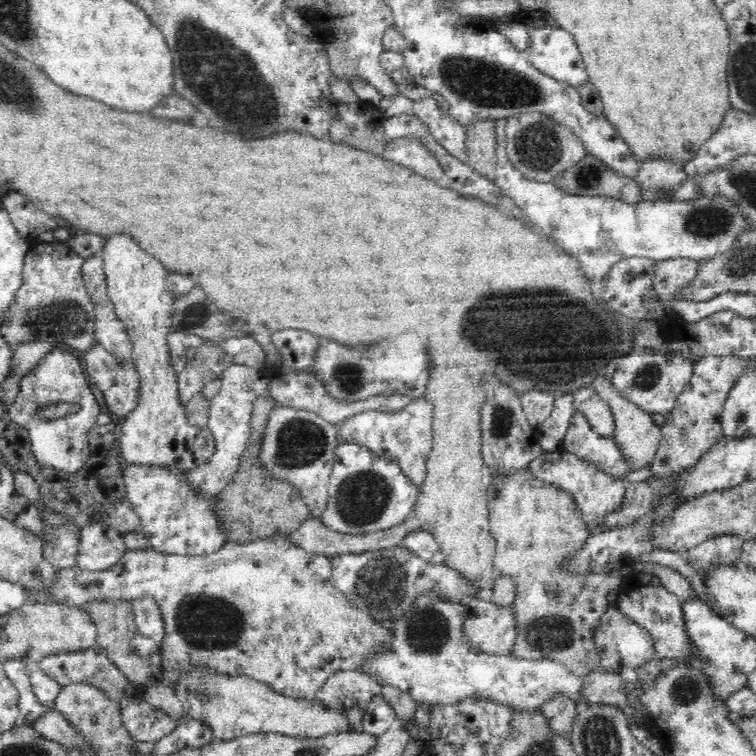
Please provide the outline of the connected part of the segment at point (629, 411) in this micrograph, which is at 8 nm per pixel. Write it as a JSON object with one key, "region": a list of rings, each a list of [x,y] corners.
{"region":[[[604,371],[598,374],[588,386],[591,386],[594,391],[596,391],[602,400],[609,406],[610,411],[614,414],[616,418],[615,433],[613,436],[616,437],[618,444],[623,448],[624,454],[631,460],[633,466],[636,469],[642,468],[646,462],[654,460],[654,455],[656,454],[662,437],[662,426],[658,425],[654,418],[652,418],[652,413],[644,411],[642,406],[638,406],[633,400],[626,398],[621,393],[621,390],[614,384],[613,378],[606,378]]]}

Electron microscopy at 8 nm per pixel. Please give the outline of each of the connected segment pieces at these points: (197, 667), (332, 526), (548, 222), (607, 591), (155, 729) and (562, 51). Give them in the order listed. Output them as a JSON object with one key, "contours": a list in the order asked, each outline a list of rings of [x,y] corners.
{"contours":[[[[188,664],[174,668],[174,683],[177,697],[183,702],[183,710],[213,726],[220,739],[242,736],[254,732],[280,732],[288,736],[324,736],[330,732],[347,730],[344,715],[332,710],[315,698],[296,698],[276,692],[273,686],[245,674],[216,672],[205,664]]],[[[342,442],[335,450],[334,466],[329,476],[328,488],[328,508],[320,518],[330,530],[351,535],[385,531],[398,524],[407,523],[407,516],[412,512],[421,489],[420,486],[409,480],[399,464],[384,460],[375,455],[368,447],[346,442]]],[[[499,119],[497,126],[497,165],[495,181],[500,188],[514,201],[524,216],[529,218],[537,230],[554,236],[568,256],[578,260],[582,273],[588,278],[601,283],[612,272],[611,268],[625,258],[642,257],[658,262],[672,258],[690,258],[700,260],[714,256],[718,252],[726,252],[734,244],[736,236],[742,230],[751,227],[736,205],[728,199],[711,198],[693,200],[692,202],[667,201],[664,199],[644,200],[630,204],[618,200],[614,196],[582,196],[566,192],[558,188],[553,181],[542,182],[526,176],[511,160],[507,153],[506,120]]],[[[528,466],[510,472],[494,470],[487,477],[489,529],[497,542],[494,565],[501,575],[513,576],[517,586],[513,607],[519,616],[520,632],[514,646],[515,653],[526,660],[559,660],[576,678],[584,680],[592,671],[602,669],[595,632],[606,611],[613,606],[609,596],[621,590],[624,575],[610,577],[612,569],[608,571],[608,567],[575,570],[576,560],[591,537],[575,494],[538,478]]],[[[136,698],[131,699],[126,706],[121,706],[121,717],[135,740],[156,741],[170,734],[176,726],[176,719],[167,712]]],[[[529,26],[531,63],[546,75],[580,88],[592,83],[574,37],[561,27]]]]}

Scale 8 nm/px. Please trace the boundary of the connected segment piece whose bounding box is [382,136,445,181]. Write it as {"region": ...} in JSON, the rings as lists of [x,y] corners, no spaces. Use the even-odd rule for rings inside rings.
{"region":[[[402,136],[388,140],[382,156],[386,160],[409,168],[420,176],[435,181],[444,178],[445,170],[441,160],[419,136]]]}

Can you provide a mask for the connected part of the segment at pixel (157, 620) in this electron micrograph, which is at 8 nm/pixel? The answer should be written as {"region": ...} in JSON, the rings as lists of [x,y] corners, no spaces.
{"region":[[[144,594],[132,601],[135,608],[135,624],[139,633],[160,642],[165,637],[165,620],[161,604],[151,594]]]}

